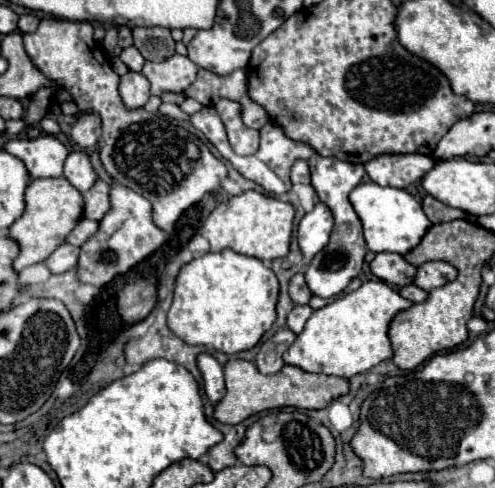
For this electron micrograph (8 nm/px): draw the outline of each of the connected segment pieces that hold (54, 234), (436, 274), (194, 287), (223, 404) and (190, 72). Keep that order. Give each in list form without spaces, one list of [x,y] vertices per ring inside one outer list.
[[[36,178],[26,188],[26,212],[10,226],[10,238],[20,244],[20,254],[14,260],[14,268],[22,270],[26,266],[44,262],[54,248],[58,248],[66,236],[76,228],[82,218],[84,200],[82,194],[64,178]]]
[[[442,260],[426,262],[426,264],[418,266],[414,284],[424,290],[434,290],[434,288],[440,288],[440,286],[456,280],[456,276],[458,276],[458,270],[448,262],[442,262]]]
[[[234,250],[208,252],[192,260],[180,270],[176,278],[176,288],[174,288],[174,302],[168,310],[168,328],[186,344],[206,346],[224,354],[250,350],[260,342],[260,338],[276,322],[278,294],[280,294],[278,278],[267,262],[252,258],[252,256],[236,254]]]
[[[228,360],[224,366],[226,378],[226,396],[216,404],[214,418],[222,424],[240,424],[246,418],[274,408],[296,406],[296,408],[326,408],[334,398],[340,398],[350,392],[350,382],[338,376],[310,374],[302,368],[284,366],[278,374],[266,376],[258,372],[254,362],[248,360]]]
[[[174,54],[164,62],[146,62],[142,74],[150,80],[150,92],[162,96],[164,92],[184,92],[196,80],[198,66],[188,58]]]

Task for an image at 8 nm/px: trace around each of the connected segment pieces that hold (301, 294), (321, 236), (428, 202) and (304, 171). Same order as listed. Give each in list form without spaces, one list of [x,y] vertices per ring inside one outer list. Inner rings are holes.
[[[296,274],[296,276],[290,280],[290,298],[292,298],[296,304],[308,304],[308,302],[310,302],[312,292],[310,292],[310,288],[306,286],[304,274]]]
[[[318,202],[312,212],[308,212],[298,224],[298,244],[304,256],[312,258],[318,254],[330,240],[330,232],[334,226],[334,218],[326,204]]]
[[[424,196],[422,200],[422,208],[426,212],[426,216],[430,218],[432,224],[442,224],[442,222],[452,222],[456,218],[464,218],[466,214],[462,210],[450,208],[446,204],[442,204],[440,200],[434,200],[432,196]]]
[[[300,160],[292,166],[292,184],[310,184],[308,160]]]

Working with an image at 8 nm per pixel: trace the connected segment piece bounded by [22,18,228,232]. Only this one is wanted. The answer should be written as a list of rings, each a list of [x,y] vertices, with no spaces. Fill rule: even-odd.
[[[44,18],[36,32],[22,34],[24,46],[36,68],[74,96],[80,110],[94,110],[102,116],[102,140],[100,160],[114,182],[132,188],[152,202],[152,218],[158,228],[172,232],[176,220],[190,206],[198,204],[202,196],[220,190],[222,180],[228,178],[228,168],[218,160],[206,144],[184,130],[170,124],[160,114],[144,112],[142,108],[128,110],[122,104],[118,84],[120,76],[112,70],[104,48],[94,42],[90,22],[72,22],[60,18]]]

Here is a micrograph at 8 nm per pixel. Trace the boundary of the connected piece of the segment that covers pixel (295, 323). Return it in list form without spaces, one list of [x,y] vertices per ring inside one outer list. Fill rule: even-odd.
[[[294,306],[294,310],[288,314],[288,328],[292,330],[292,332],[302,332],[302,328],[304,328],[304,324],[306,324],[306,320],[312,316],[312,308],[310,306]]]

